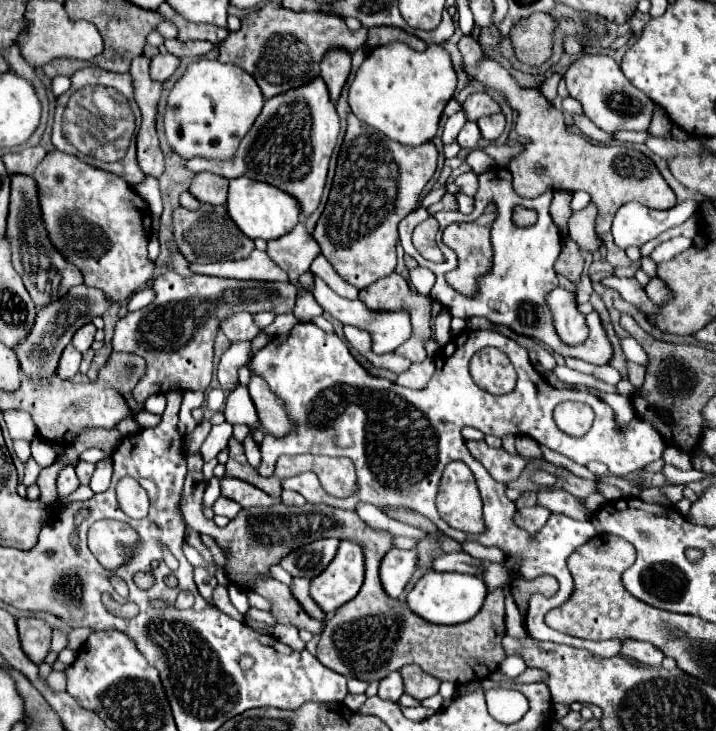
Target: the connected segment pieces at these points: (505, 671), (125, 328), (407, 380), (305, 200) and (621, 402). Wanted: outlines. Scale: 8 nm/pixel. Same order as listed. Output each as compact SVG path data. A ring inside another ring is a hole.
M509 656L509 658L505 658L505 662L503 664L499 664L499 672L503 674L503 676L507 676L507 678L517 678L519 674L523 674L525 672L525 664L523 664L523 658L517 658L517 656Z
M165 272L151 284L155 300L123 316L115 326L113 350L137 354L145 360L147 372L135 386L135 400L145 402L151 394L169 390L205 390L213 374L213 342L219 322L235 312L293 312L297 288L291 282L251 282L211 276L183 278L177 272Z
M427 358L425 362L413 364L407 372L399 374L397 382L407 388L423 388L429 382L429 378L433 376L433 372L435 372L435 364L433 364L433 360Z
M317 76L311 84L303 84L303 88L291 88L291 92L281 92L281 96L265 100L261 114L241 140L231 160L205 160L203 156L197 156L187 162L187 168L193 172L207 170L229 180L247 176L273 184L293 194L303 208L303 216L307 218L319 206L337 136L339 116L329 98L327 84Z
M590 389L590 393L604 400L607 404L613 408L615 412L615 419L620 426L625 426L635 416L634 409L632 409L632 403L628 400L628 397L624 397L618 394L602 393L595 389Z

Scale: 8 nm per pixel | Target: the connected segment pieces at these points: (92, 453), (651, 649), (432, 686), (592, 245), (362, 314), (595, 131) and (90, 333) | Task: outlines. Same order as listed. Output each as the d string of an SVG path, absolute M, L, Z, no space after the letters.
M89 448L83 451L79 457L80 460L91 462L93 464L98 463L104 458L110 458L110 455L97 448Z
M625 640L623 656L629 656L641 664L649 664L649 666L659 666L663 662L663 652L657 650L653 644L647 642L637 642L637 640Z
M403 666L401 674L405 680L405 692L417 700L425 700L439 692L441 680L423 672L419 666Z
M587 204L583 210L573 212L569 220L569 238L573 238L579 248L585 248L589 252L595 252L601 248L601 238L595 234L595 218L597 218L597 208L595 204Z
M315 278L315 300L317 304L327 312L331 314L333 318L337 318L341 324L351 324L351 326L357 326L357 328L363 328L371 334L371 342L373 342L373 352L375 354L385 354L385 352L391 352L395 350L397 346L401 346L405 340L411 338L411 320L409 320L409 312L375 312L375 310L369 310L365 304L361 302L353 302L353 300L347 300L339 294L335 294L321 278Z
M585 115L573 116L574 124L591 139L598 142L608 142L613 140L612 134L606 133L595 126Z
M85 324L85 326L81 326L81 328L75 332L75 336L73 336L73 346L75 346L79 352L89 350L91 344L93 344L93 336L95 336L95 332L97 332L97 328L95 328L93 324Z

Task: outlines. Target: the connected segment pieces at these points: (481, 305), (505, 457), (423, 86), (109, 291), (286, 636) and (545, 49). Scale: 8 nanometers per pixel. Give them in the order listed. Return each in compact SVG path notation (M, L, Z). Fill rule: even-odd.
M493 168L485 174L479 176L479 188L477 188L477 194L475 194L475 210L473 214L465 216L461 212L437 212L433 214L433 218L439 222L439 248L445 256L445 264L431 264L429 260L425 260L413 246L411 242L411 234L413 234L413 228L427 220L431 214L427 212L427 208L419 208L415 210L411 216L407 216L401 224L399 224L399 238L401 238L401 246L405 250L405 254L413 256L419 266L427 266L435 276L437 276L437 282L431 290L431 298L439 304L443 304L451 316L457 316L457 318L463 318L463 320L469 320L473 316L485 316L489 318L491 322L497 322L497 324L505 324L509 326L509 330L513 330L515 334L519 336L527 336L527 338L537 338L539 342L543 342L545 346L549 346L553 352L561 354L563 358L571 356L571 358L577 358L577 360L583 360L583 362L589 362L589 364L607 364L611 358L613 358L613 346L605 334L605 328L601 324L601 318L597 312L591 312L587 314L587 326L589 326L589 336L585 342L577 344L577 346L567 346L563 344L563 340L557 336L555 332L555 326L553 326L553 318L551 318L551 310L547 308L547 292L551 292L555 286L557 286L557 274L553 270L553 264L561 252L561 236L559 236L559 230L557 226L553 224L551 220L551 214L549 214L549 204L551 204L551 198L553 198L553 192L545 192L541 194L539 198L523 198L519 196L515 190L513 190L513 176L507 168ZM489 202L495 202L497 204L497 220L493 222L491 226L491 246L493 246L493 270L491 274L483 276L479 280L479 294L477 298L467 298L459 292L455 292L451 286L447 286L445 282L445 272L451 272L453 268L457 268L457 256L453 254L447 254L447 251L452 251L441 240L441 234L443 230L449 226L449 224L455 224L455 222L473 222L477 220L485 206ZM521 204L525 208L535 208L537 214L539 214L539 220L535 226L529 226L529 228L517 228L511 224L511 210Z
M483 440L481 442L465 442L471 456L475 460L479 460L491 476L495 476L497 482L503 482L507 484L509 480L515 480L521 470L525 468L525 464L529 462L529 458L523 458L523 456L511 456L507 454L503 448L491 448L487 446Z
M391 42L373 48L357 68L349 86L349 106L359 120L385 136L407 146L419 146L437 134L441 112L451 100L455 84L453 62L443 46L431 44L425 52L415 52L403 42Z
M53 150L35 168L33 178L39 188L47 236L81 270L85 286L99 288L111 302L125 302L153 280L155 266L147 258L151 212L147 202L121 176Z
M277 624L275 626L275 634L277 640L283 640L283 644L299 650L305 650L305 642L299 638L299 630L295 626L285 626L285 624Z
M533 14L525 24L511 32L511 42L519 62L541 66L553 54L553 32L559 22L549 14Z

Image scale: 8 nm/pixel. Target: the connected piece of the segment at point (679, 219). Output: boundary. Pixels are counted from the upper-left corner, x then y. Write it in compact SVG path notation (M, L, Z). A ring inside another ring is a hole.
M685 200L671 210L651 210L639 202L629 202L621 206L615 214L611 234L619 248L643 246L645 242L657 238L661 232L683 224L697 210L695 200Z

